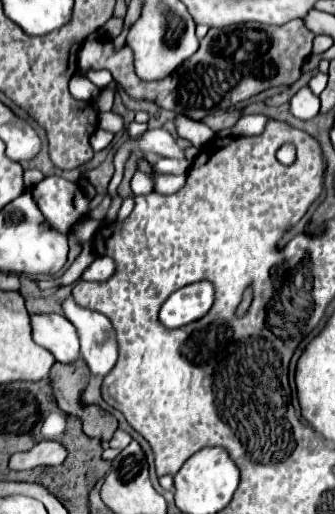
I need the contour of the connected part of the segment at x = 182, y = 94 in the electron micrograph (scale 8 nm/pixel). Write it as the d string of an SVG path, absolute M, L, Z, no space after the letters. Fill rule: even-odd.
M289 21L289 25L263 25L263 23L241 23L223 29L209 29L201 39L199 51L189 57L171 77L155 83L139 81L133 71L131 49L123 47L119 53L113 51L113 43L85 41L79 49L81 69L109 69L117 87L133 99L153 101L163 109L175 111L177 115L203 121L207 115L229 109L245 99L259 95L271 87L289 87L303 75L303 63L313 53L313 31L307 29L305 21Z

